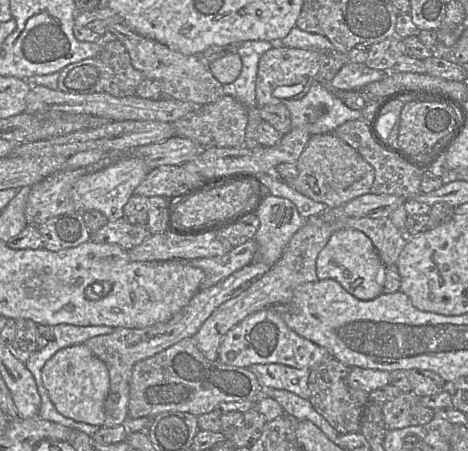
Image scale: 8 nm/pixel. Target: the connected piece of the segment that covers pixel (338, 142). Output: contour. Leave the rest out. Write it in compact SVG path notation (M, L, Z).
M332 133L318 134L310 137L310 140L297 161L298 176L293 182L288 183L300 194L335 208L350 200L370 192L375 179L373 167L349 144Z

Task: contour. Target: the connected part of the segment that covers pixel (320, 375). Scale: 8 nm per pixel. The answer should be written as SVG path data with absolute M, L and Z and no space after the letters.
M330 357L314 365L310 369L308 378L308 387L310 390L309 401L314 409L329 422L338 434L360 431L362 415L366 405L370 401L369 393L353 389L347 385L346 377L350 369L350 367Z

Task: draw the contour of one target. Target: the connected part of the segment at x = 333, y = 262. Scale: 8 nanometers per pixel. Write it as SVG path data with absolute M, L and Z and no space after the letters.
M341 229L334 232L316 261L318 279L337 281L359 300L372 300L383 293L385 271L386 265L379 257L371 239L356 229Z

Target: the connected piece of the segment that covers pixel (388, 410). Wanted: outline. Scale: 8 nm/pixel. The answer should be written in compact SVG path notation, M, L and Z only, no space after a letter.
M413 392L401 393L396 398L382 404L386 429L402 429L429 423L435 411L421 403Z

